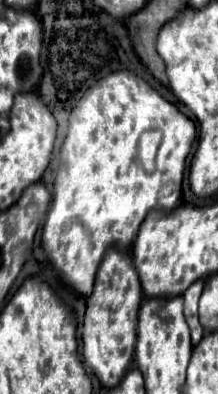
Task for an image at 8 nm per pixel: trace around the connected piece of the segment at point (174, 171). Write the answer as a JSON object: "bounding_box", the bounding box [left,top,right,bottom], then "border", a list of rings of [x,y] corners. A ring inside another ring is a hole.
{"bounding_box":[42,71,196,297],"border":[[[128,71],[110,73],[108,77],[100,79],[76,103],[76,109],[72,109],[68,119],[66,141],[60,149],[60,167],[54,177],[54,197],[42,227],[42,249],[52,267],[58,271],[60,279],[78,295],[88,297],[92,293],[98,265],[108,247],[122,251],[130,249],[138,235],[140,223],[150,211],[170,213],[180,205],[184,167],[194,139],[196,125],[172,103],[160,97],[146,81]],[[148,129],[158,129],[162,133],[162,143],[158,147],[156,167],[152,173],[148,173],[138,159],[138,139]]]}

